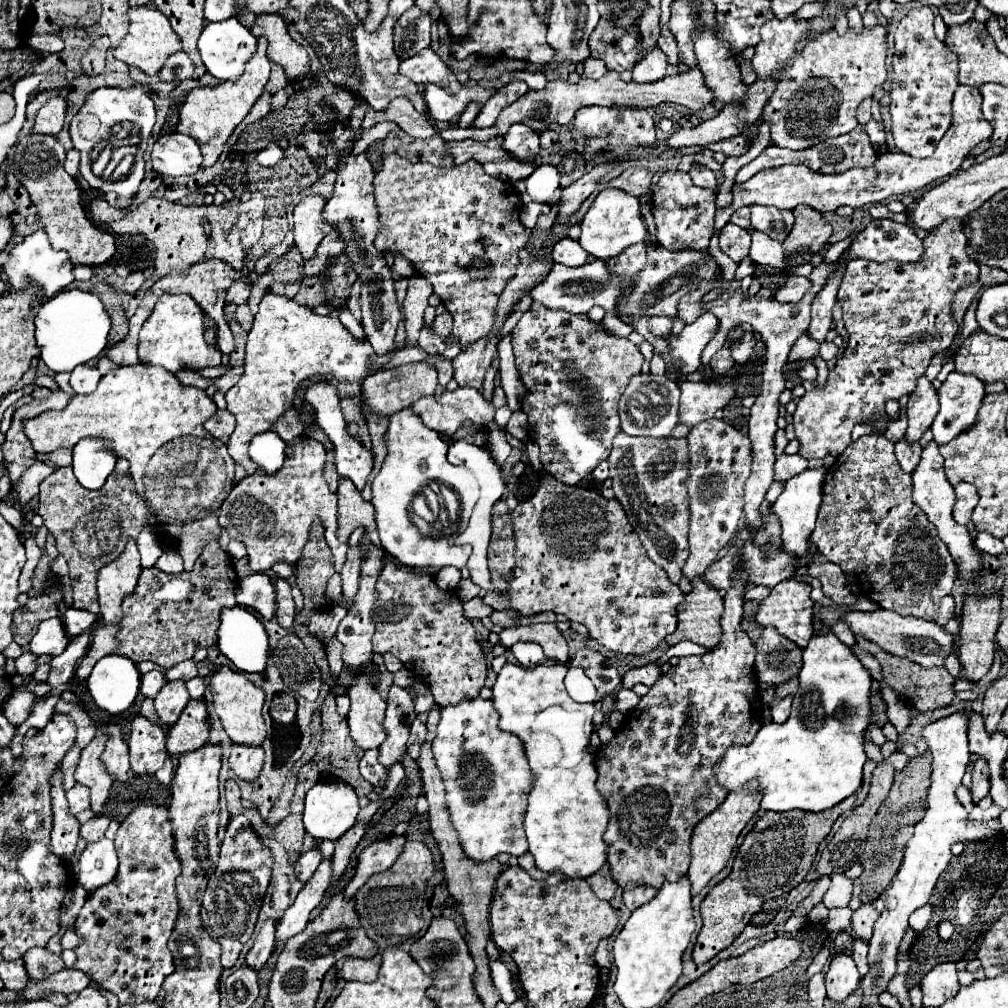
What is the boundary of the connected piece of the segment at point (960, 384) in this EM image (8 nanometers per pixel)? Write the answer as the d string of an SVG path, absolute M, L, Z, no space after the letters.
M951 372L937 392L941 408L931 430L937 444L947 444L977 422L985 398L985 384L975 376Z

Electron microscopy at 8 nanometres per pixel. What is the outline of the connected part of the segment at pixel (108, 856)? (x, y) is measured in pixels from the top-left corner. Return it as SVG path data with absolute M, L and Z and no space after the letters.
M101 838L95 844L87 844L79 858L79 864L81 864L79 882L81 886L85 886L87 892L93 892L95 888L111 882L111 878L115 878L117 874L119 864L113 842Z

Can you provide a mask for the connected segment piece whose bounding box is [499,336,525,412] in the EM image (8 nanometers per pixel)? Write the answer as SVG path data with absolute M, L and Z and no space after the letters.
M505 336L499 342L499 374L501 374L501 388L507 394L507 404L515 410L519 410L519 398L525 394L523 384L519 380L519 374L515 370L515 358L513 358L513 348L511 348L511 338Z

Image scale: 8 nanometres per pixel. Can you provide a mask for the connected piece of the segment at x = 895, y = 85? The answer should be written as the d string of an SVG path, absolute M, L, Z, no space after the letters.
M927 6L913 8L897 26L895 32L895 46L893 46L893 80L891 80L891 134L895 140L895 146L917 158L927 158L943 134L951 126L951 90L959 86L958 59L949 50L945 42L939 42L933 32L933 12Z

